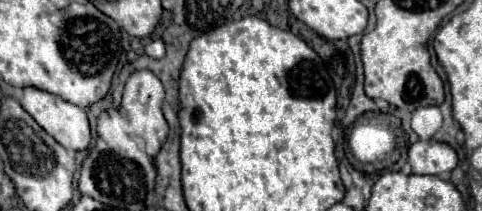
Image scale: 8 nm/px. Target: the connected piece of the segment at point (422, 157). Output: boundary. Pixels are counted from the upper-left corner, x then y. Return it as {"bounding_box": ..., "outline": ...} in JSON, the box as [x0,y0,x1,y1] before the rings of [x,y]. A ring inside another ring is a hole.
{"bounding_box":[408,138,458,174],"outline":[[[430,138],[430,140],[418,140],[408,148],[408,164],[412,166],[412,174],[442,174],[456,168],[458,156],[448,144],[442,144]]]}

